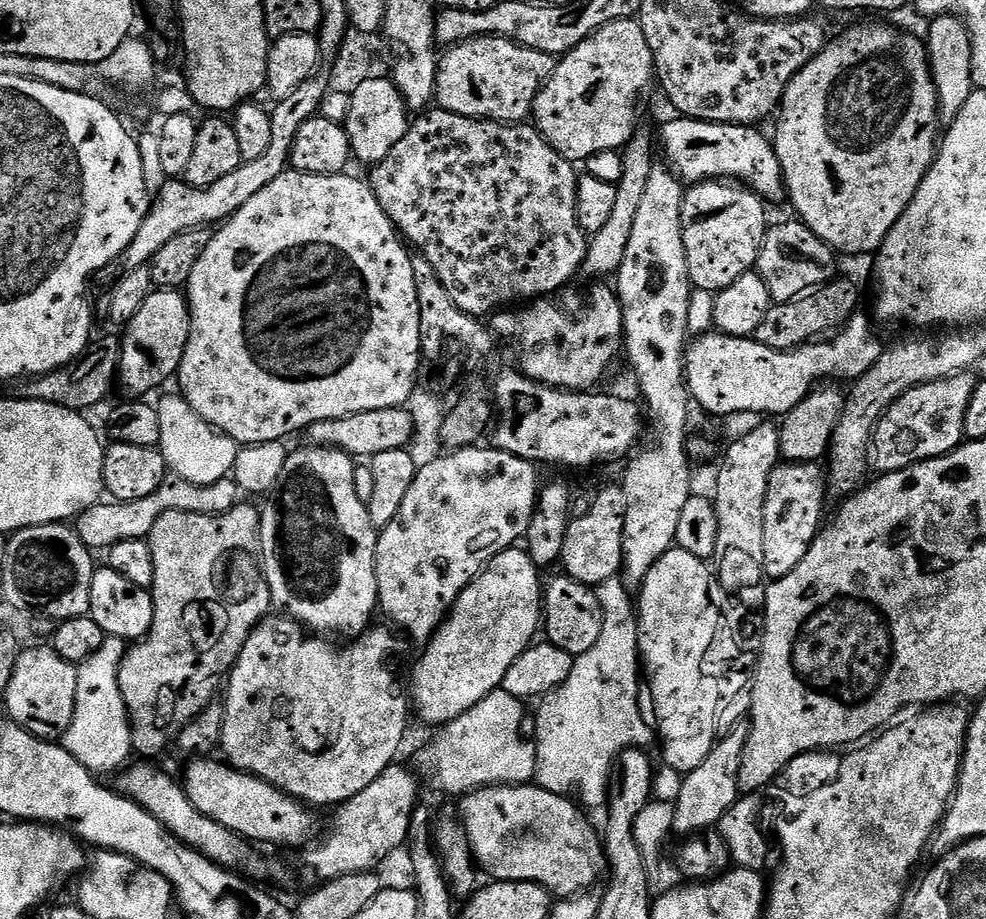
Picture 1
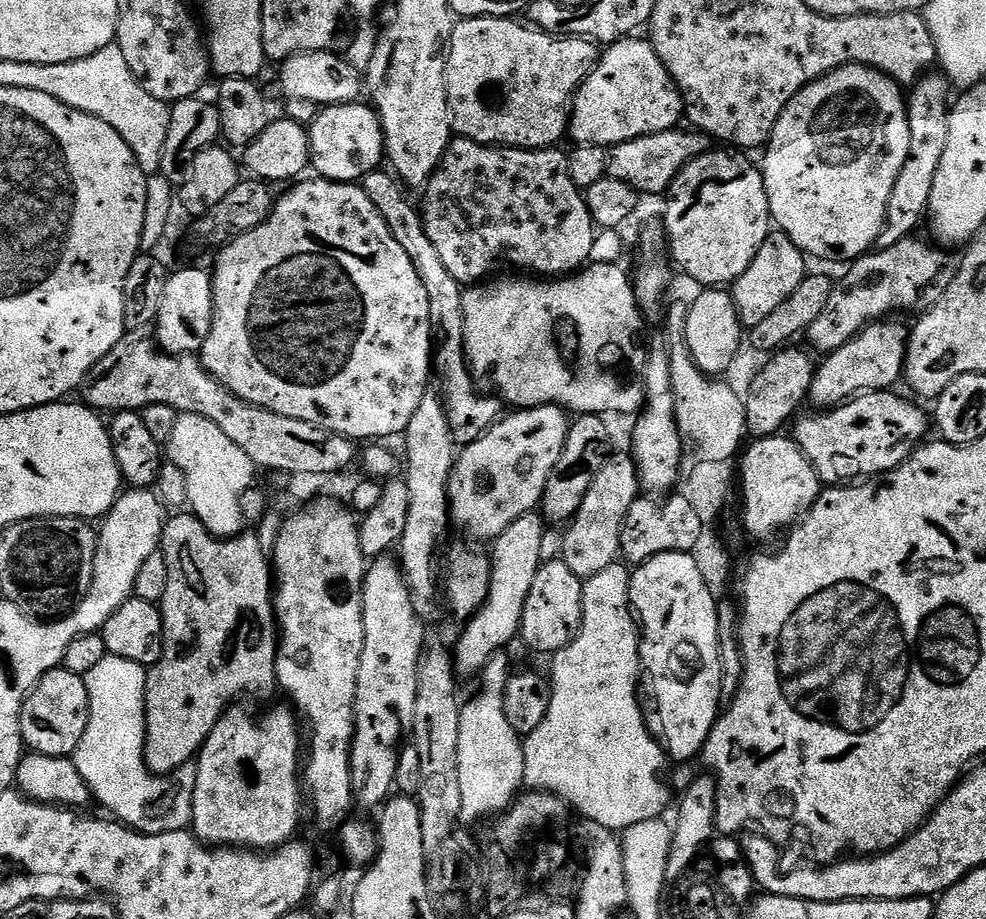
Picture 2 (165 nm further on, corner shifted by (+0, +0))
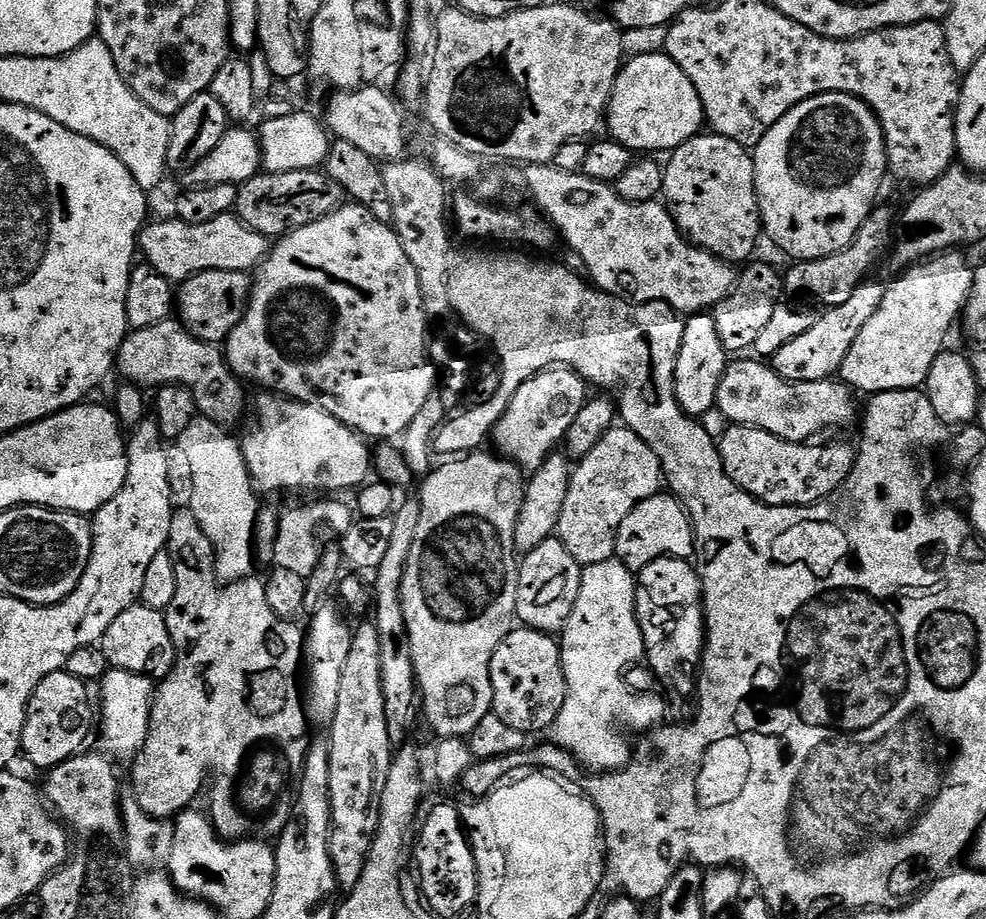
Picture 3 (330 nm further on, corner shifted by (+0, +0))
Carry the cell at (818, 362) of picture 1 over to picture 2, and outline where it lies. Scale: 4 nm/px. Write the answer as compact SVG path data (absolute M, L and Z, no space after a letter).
M907 236L894 246L873 250L851 261L849 268L852 269L835 281L826 310L808 327L806 340L817 353L827 354L846 346L863 328L900 314L896 312L923 314L942 298L944 289L949 288L954 273L960 268L960 260L931 239L919 240L918 237Z

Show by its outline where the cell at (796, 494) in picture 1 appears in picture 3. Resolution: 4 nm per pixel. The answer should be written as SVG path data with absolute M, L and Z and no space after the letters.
M743 426L725 427L723 436L718 440L720 449L720 465L726 474L746 494L750 494L763 504L773 506L807 506L819 504L822 500L831 497L836 489L850 474L854 459L853 449L848 449L844 444L816 444L820 442L805 442L795 444L786 442L782 438L772 436L761 428L745 428Z

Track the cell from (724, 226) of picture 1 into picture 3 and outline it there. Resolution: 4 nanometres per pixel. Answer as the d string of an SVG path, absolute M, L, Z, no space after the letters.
M701 134L685 142L681 148L671 153L667 160L663 165L662 200L681 232L696 247L705 248L711 256L727 260L733 266L751 261L755 257L752 255L756 252L756 243L760 236L762 240L762 217L760 199L756 196L756 162L753 153L725 136Z

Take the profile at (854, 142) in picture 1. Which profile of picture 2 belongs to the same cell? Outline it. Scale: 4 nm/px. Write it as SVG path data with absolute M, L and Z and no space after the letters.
M843 64L841 68L835 68L833 72L827 72L822 78L818 78L813 84L806 85L790 101L786 110L782 110L764 154L764 164L762 163L764 185L775 227L785 232L790 242L794 242L794 246L798 246L805 257L817 256L820 260L845 260L845 262L859 260L861 256L868 255L877 247L886 222L890 192L894 190L894 182L898 182L898 174L902 174L902 166L906 166L906 158L910 154L910 122L905 89L876 68L867 68L864 64Z

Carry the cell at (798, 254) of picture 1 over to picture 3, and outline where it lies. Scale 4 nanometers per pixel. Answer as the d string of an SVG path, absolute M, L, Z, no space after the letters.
M752 262L739 273L736 286L732 289L732 292L723 302L716 305L714 309L714 315L716 317L716 325L718 326L718 338L722 338L722 346L730 354L736 354L736 352L742 352L738 354L744 354L747 350L755 349L758 342L758 334L762 334L762 329L770 323L771 316L774 315L774 310L781 303L780 296L785 295L784 290L784 276L782 272L779 272L772 264L756 264Z

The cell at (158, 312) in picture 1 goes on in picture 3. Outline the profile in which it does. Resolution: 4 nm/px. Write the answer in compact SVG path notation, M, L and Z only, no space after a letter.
M210 270L200 272L179 285L174 296L174 308L184 330L194 338L217 346L227 341L248 308L248 295L252 292L253 277L246 272Z

